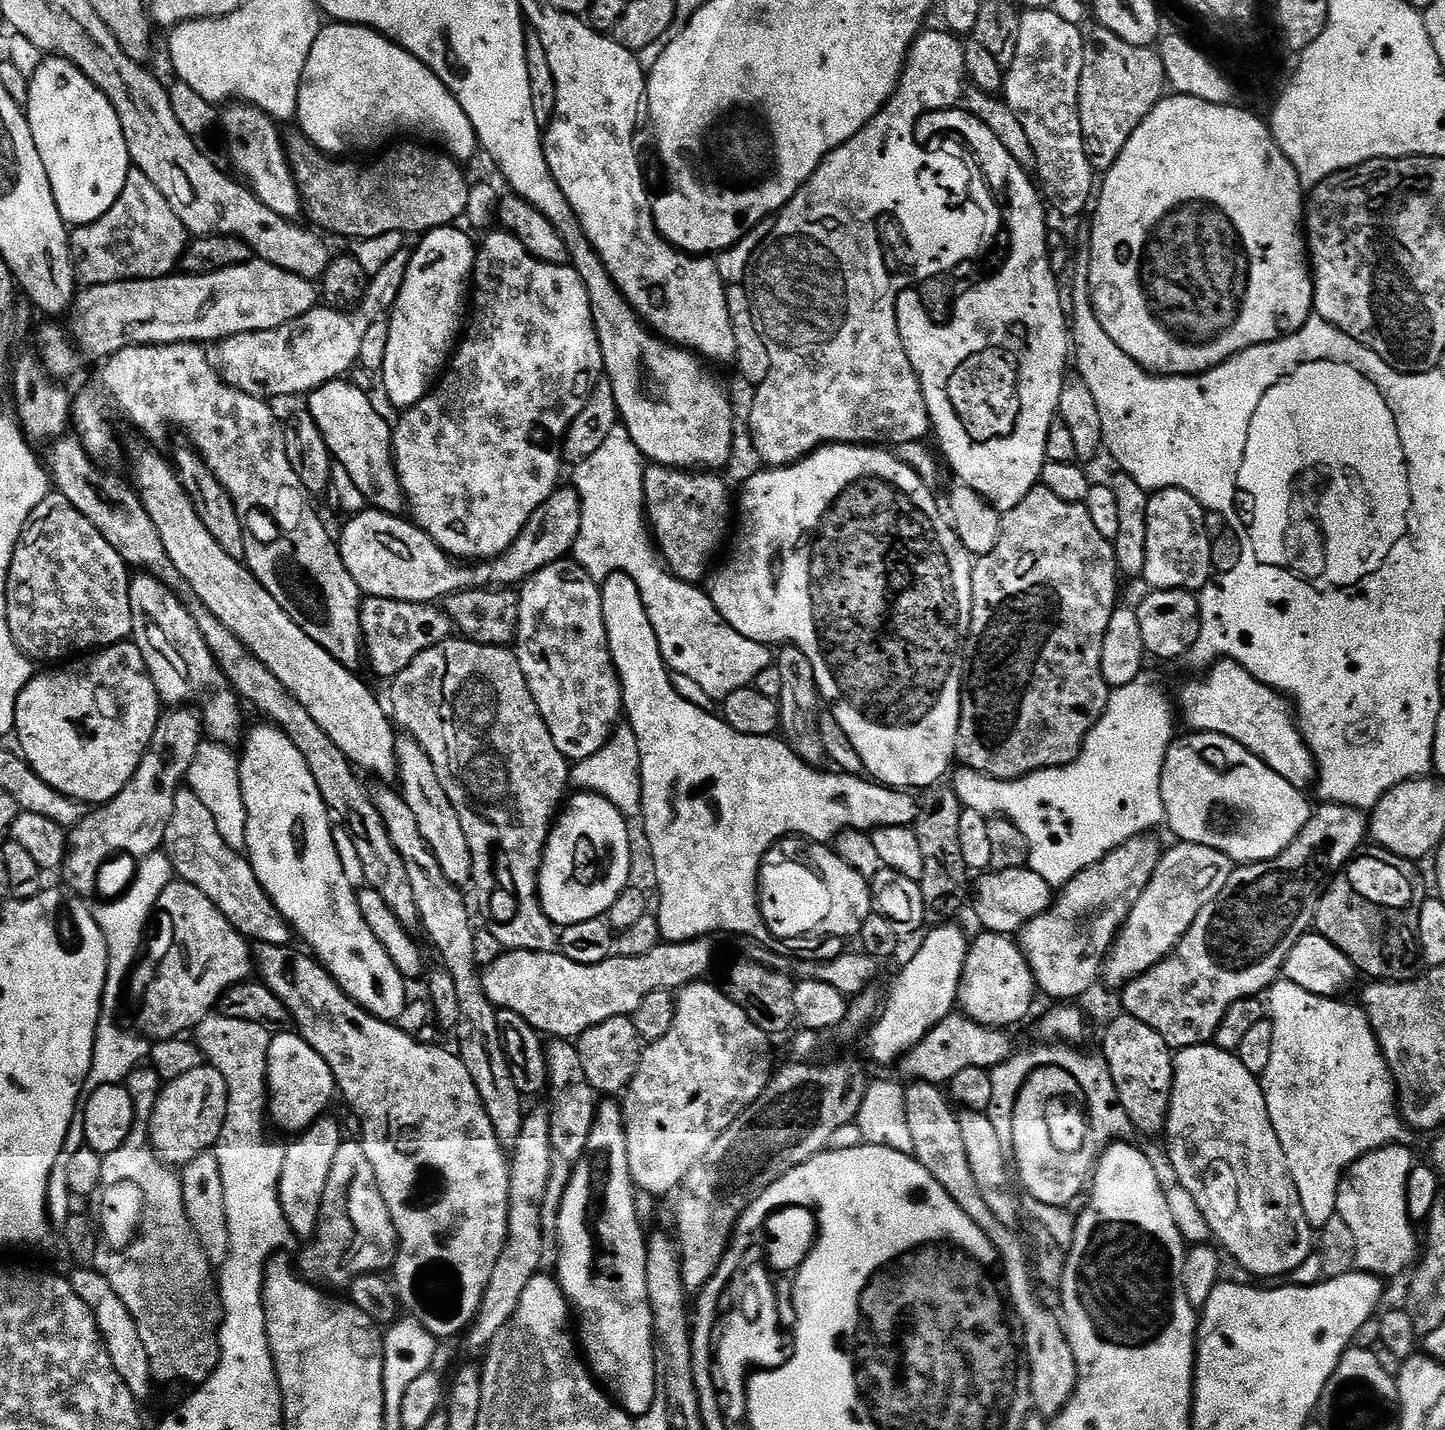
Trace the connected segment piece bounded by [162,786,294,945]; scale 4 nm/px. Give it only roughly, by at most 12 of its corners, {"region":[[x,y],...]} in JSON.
{"region":[[181,787],[162,845],[249,941],[292,929],[252,865],[218,830],[203,795]]}

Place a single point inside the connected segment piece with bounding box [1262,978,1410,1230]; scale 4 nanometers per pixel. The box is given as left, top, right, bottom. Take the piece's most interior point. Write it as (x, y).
(1331, 1098)

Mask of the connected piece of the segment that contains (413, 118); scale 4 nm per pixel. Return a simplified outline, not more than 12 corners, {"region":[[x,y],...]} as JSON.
{"region":[[321,27],[295,123],[337,158],[399,132],[465,162],[474,126],[421,60]]}

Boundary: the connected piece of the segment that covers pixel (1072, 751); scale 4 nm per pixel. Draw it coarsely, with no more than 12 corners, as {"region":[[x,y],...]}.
{"region":[[1037,486],[972,566],[956,760],[1079,758],[1116,550]]}

